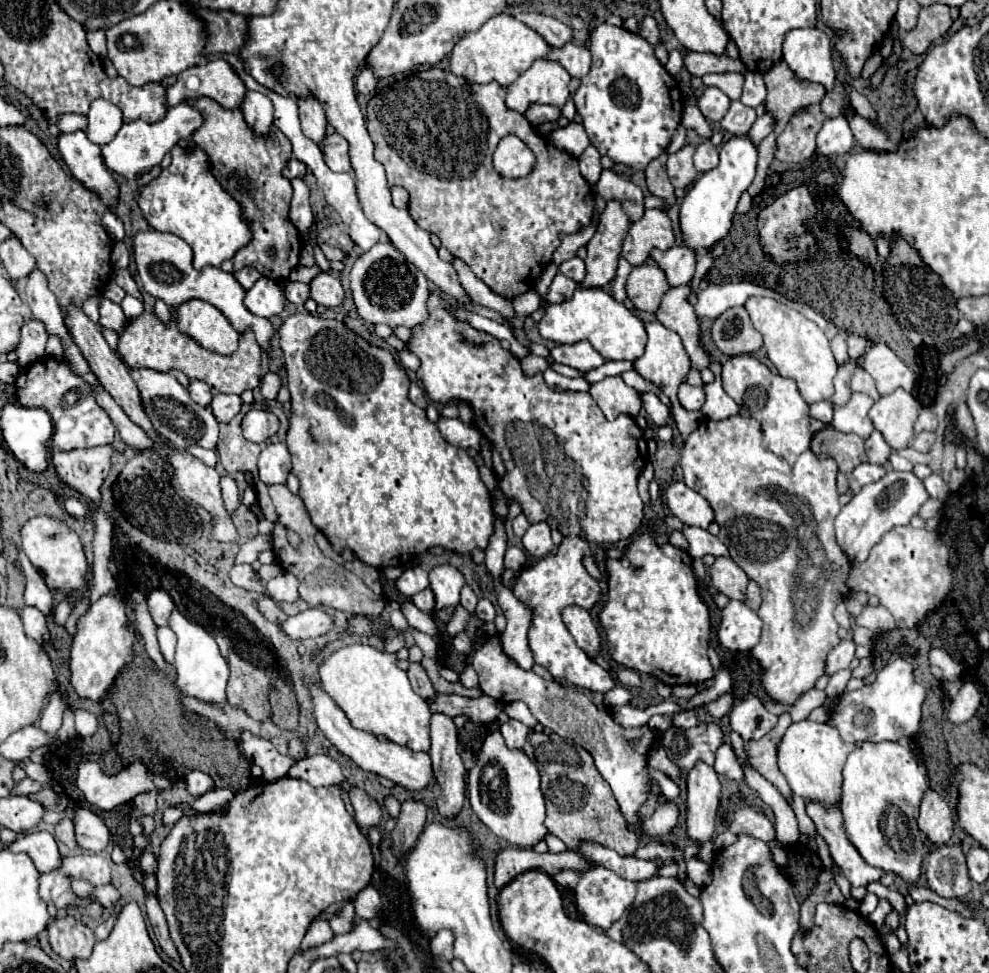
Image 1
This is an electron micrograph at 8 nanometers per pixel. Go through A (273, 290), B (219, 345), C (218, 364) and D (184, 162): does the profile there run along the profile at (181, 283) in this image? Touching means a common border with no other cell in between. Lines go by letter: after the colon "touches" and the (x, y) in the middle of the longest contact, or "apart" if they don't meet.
A: touches (251, 311)
B: touches (214, 307)
C: touches (255, 337)
D: touches (188, 245)

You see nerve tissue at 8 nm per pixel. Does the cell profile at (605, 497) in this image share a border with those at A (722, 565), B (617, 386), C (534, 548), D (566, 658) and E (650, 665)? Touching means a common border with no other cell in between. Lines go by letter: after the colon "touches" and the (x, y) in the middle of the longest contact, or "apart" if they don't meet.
A: apart
B: touches (603, 413)
C: touches (544, 521)
D: touches (579, 536)
E: touches (637, 532)

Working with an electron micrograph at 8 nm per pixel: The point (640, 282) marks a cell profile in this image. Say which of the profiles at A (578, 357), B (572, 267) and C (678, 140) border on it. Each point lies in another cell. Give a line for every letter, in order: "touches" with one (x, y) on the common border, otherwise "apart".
A: apart
B: apart
C: apart

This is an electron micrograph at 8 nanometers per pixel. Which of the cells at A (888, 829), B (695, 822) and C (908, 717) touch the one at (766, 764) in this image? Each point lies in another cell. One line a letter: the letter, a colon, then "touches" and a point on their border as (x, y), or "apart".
A: apart
B: apart
C: apart

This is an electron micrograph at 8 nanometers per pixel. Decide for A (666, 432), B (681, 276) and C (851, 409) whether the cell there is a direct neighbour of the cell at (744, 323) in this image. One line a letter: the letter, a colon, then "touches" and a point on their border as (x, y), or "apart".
A: apart
B: apart
C: apart

